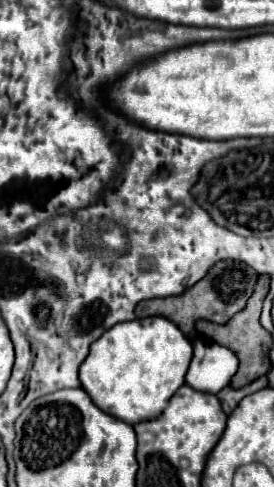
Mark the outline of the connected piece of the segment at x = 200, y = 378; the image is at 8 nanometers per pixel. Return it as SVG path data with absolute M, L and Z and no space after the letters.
M210 339L194 341L194 359L186 375L186 385L196 391L218 393L230 385L232 375L238 369L238 357Z

